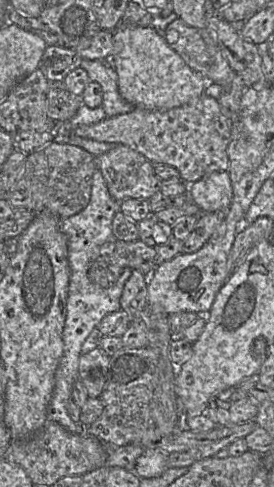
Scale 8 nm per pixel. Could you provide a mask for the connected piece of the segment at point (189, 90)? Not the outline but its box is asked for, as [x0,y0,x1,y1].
[104,24,207,110]

